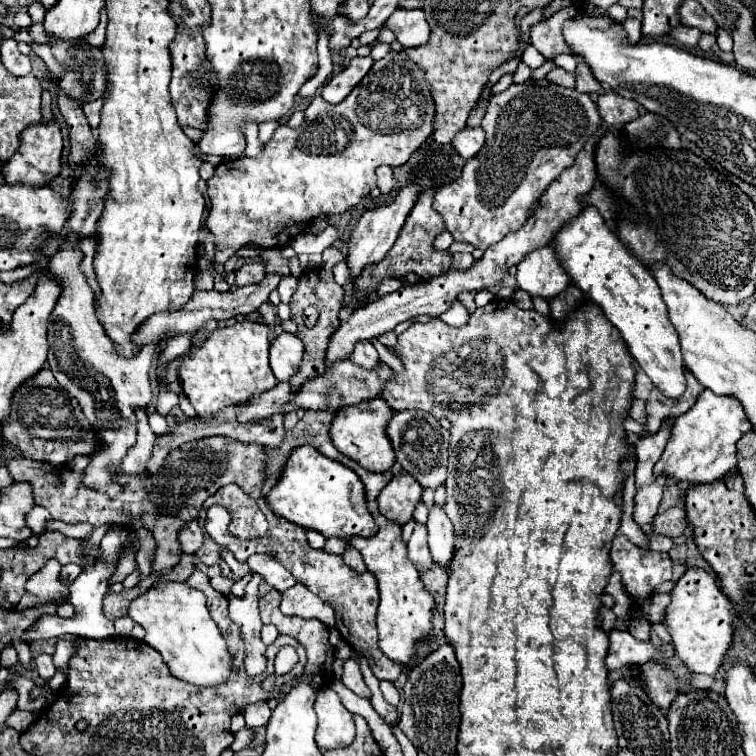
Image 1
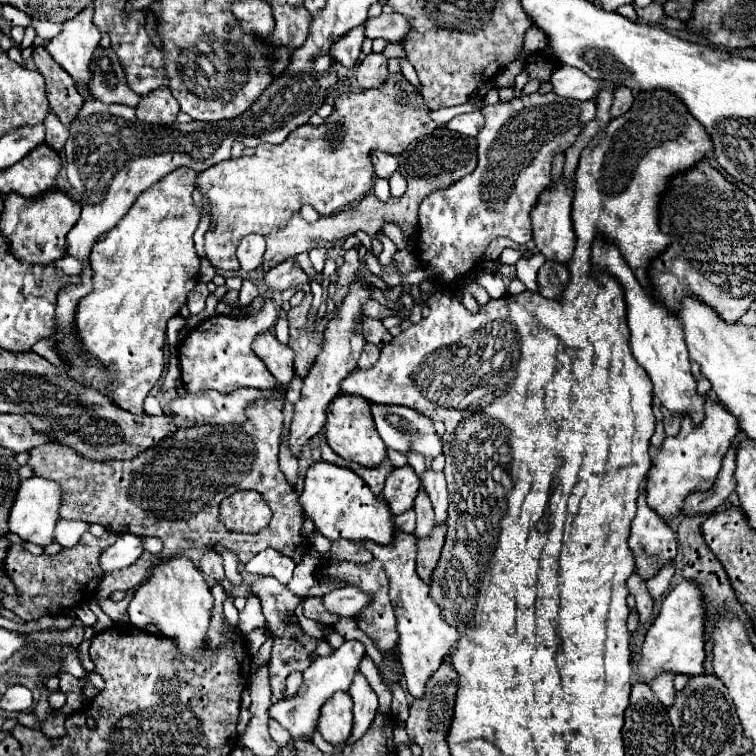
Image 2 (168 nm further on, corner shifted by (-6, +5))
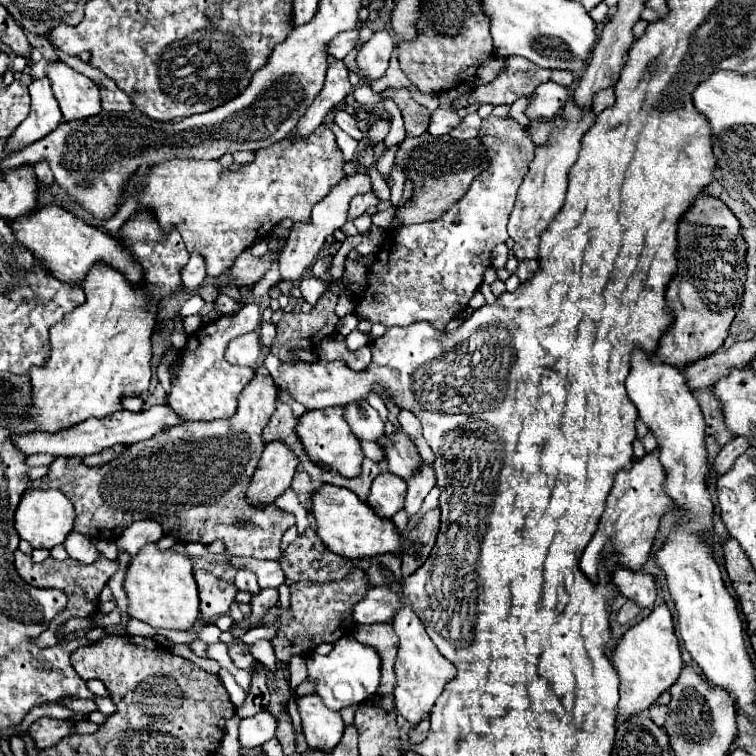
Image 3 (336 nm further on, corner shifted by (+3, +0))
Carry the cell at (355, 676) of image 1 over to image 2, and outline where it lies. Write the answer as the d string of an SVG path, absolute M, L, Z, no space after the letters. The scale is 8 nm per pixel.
M362 673L356 675L348 693L354 701L354 727L352 727L352 737L346 743L352 743L352 741L358 741L368 731L368 727L376 715L376 709L378 709L378 697L370 689L370 685L368 685L366 677L362 677Z

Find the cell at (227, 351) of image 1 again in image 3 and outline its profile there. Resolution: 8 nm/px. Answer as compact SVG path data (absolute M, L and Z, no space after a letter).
M245 304L239 312L235 314L229 314L229 316L219 316L217 320L213 322L207 322L203 326L197 328L197 332L193 332L189 338L187 338L187 346L181 350L179 354L179 360L171 366L171 372L175 374L173 378L173 390L171 394L167 396L169 400L169 406L177 412L177 414L183 414L183 418L187 420L215 420L215 418L231 418L237 410L237 396L241 394L241 390L245 388L247 382L253 380L255 372L251 368L241 368L241 366L231 366L227 360L225 360L225 350L227 350L227 344L241 336L241 334L247 334L247 332L253 332L261 326L261 310L257 304Z

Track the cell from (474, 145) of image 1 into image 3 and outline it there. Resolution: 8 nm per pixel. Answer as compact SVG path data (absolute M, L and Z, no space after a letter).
M435 110L431 114L431 124L429 124L429 132L433 136L443 136L449 134L453 128L457 128L461 124L461 118L457 116L457 112L447 112L447 110Z

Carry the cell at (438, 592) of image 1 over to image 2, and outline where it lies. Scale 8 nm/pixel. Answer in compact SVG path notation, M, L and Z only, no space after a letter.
M434 525L432 533L424 537L424 541L418 541L416 573L424 583L430 583L432 569L436 567L442 547L444 547L444 535L446 535L446 525Z

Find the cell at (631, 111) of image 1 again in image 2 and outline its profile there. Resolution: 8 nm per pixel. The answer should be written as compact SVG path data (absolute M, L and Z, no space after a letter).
M618 87L614 91L614 103L612 103L612 117L620 117L622 113L626 113L632 105L634 97L632 97L632 91L628 87Z

